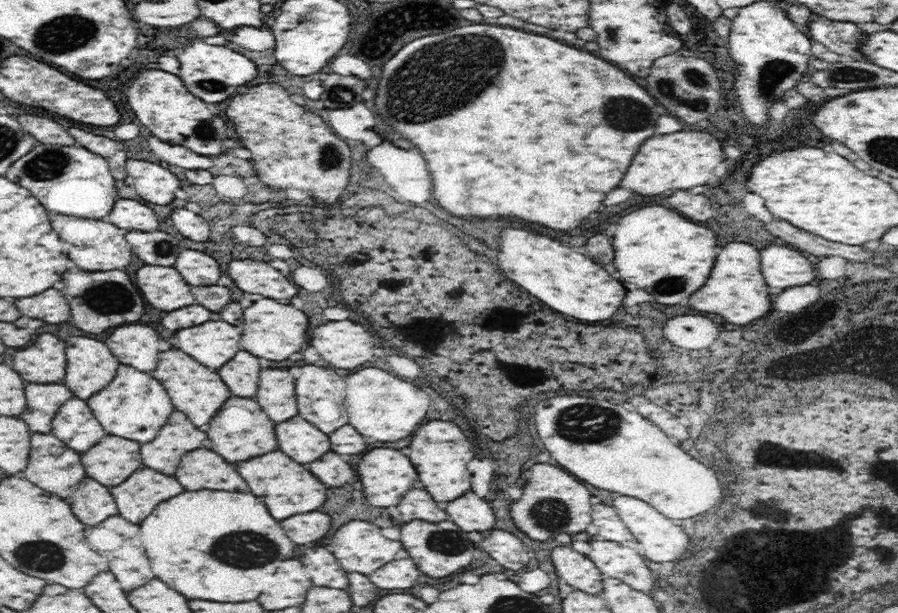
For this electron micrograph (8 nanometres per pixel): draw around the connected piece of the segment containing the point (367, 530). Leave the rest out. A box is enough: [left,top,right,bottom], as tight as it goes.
[330,520,402,574]

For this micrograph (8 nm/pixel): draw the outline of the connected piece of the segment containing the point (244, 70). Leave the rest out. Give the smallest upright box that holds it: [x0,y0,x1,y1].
[178,36,258,104]

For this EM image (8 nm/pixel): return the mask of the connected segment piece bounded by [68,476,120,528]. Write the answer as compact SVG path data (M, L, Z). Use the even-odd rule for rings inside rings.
M88 476L80 482L78 492L74 492L72 498L68 498L68 504L72 506L76 518L90 528L104 522L110 516L120 514L112 492L104 484Z

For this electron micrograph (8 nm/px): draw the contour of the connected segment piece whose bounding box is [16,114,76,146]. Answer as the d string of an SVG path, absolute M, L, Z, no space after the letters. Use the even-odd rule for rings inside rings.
M26 114L26 116L18 116L16 118L24 130L28 134L32 134L38 144L58 144L58 146L70 146L76 142L76 138L72 138L68 134L68 130L64 130L58 122L50 120L50 118L42 118L42 116L32 116L32 114Z

